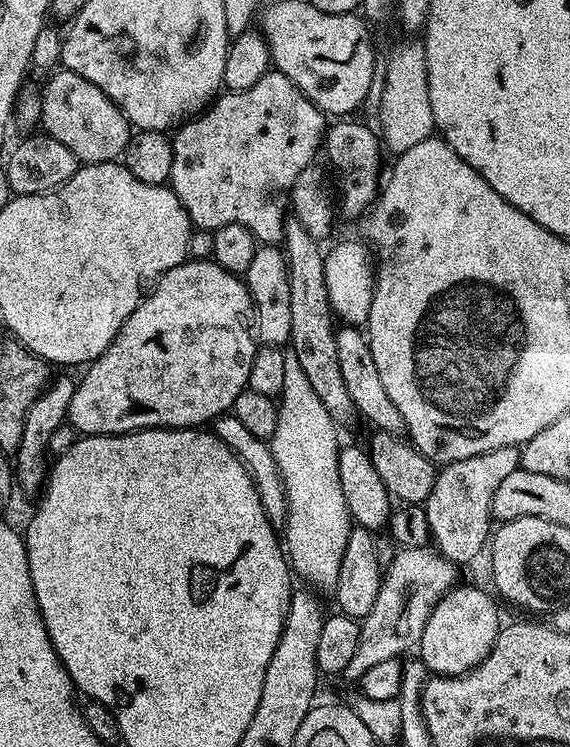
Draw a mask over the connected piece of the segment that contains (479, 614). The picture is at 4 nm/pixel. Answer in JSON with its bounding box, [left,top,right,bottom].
[418,583,502,676]

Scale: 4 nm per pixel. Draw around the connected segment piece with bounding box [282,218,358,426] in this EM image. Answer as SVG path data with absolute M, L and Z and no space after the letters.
M293 218L285 223L282 247L290 282L290 350L298 358L310 386L314 386L314 394L318 394L322 406L326 406L330 418L344 426L357 419L358 413L338 366L337 327L332 324L334 313L326 294L325 249L321 241L312 238Z

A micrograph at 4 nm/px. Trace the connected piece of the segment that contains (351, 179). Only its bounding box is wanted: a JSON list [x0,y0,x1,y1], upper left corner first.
[322,118,382,217]

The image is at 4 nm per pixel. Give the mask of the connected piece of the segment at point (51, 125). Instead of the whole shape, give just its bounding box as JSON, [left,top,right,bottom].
[39,70,134,164]

